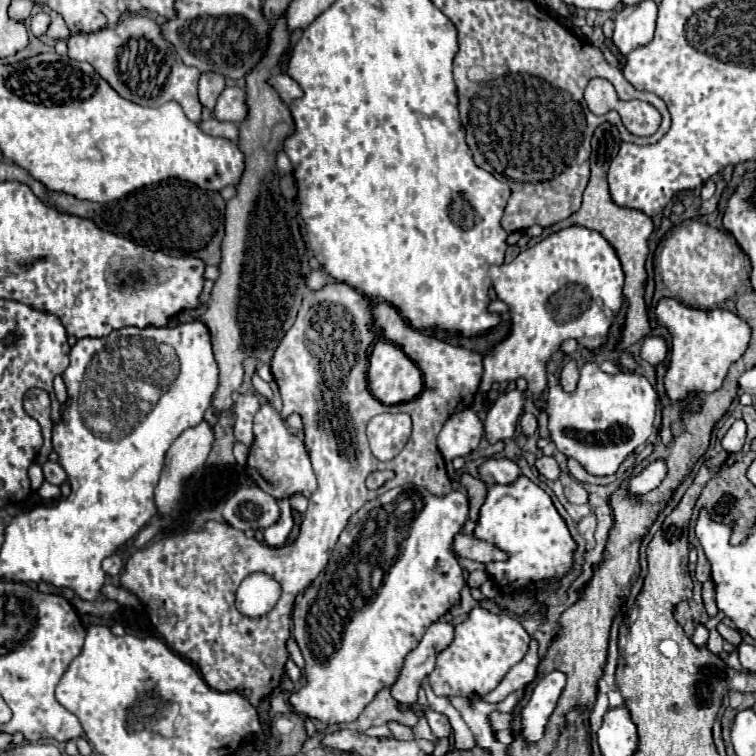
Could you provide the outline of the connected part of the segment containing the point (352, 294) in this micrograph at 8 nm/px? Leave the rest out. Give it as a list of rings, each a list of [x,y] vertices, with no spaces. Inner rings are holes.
[[[328,283],[318,291],[308,291],[302,299],[302,307],[298,311],[296,323],[286,333],[282,343],[276,347],[272,357],[272,375],[278,383],[280,395],[282,395],[282,417],[288,417],[292,413],[298,413],[304,421],[304,445],[310,453],[314,473],[318,477],[318,489],[310,497],[310,505],[304,513],[300,535],[294,543],[288,543],[284,547],[272,549],[264,543],[258,543],[254,537],[246,537],[242,531],[236,531],[228,523],[208,521],[202,531],[186,533],[186,535],[174,535],[164,537],[150,543],[144,549],[138,549],[126,563],[124,573],[120,575],[120,585],[134,593],[142,605],[148,611],[148,617],[152,625],[158,629],[158,633],[164,637],[164,641],[176,651],[182,653],[190,663],[200,667],[202,677],[206,683],[216,691],[244,691],[250,689],[250,703],[258,707],[258,703],[270,695],[282,675],[284,675],[284,663],[288,659],[286,641],[290,637],[290,613],[296,601],[296,595],[304,593],[304,589],[316,579],[316,575],[326,567],[328,557],[338,541],[338,535],[346,527],[352,513],[356,513],[366,501],[376,499],[384,491],[414,483],[426,487],[432,495],[448,495],[452,491],[450,477],[446,473],[444,459],[436,447],[436,435],[440,433],[442,425],[448,421],[448,417],[456,411],[464,411],[472,405],[474,393],[480,385],[480,371],[482,371],[482,357],[474,351],[468,351],[464,347],[452,347],[444,341],[440,341],[434,335],[424,335],[416,329],[412,329],[400,313],[388,305],[388,303],[376,303],[372,305],[366,297],[362,297],[356,289],[352,289],[346,283]],[[384,337],[396,345],[402,347],[402,351],[418,363],[422,375],[426,377],[426,389],[408,403],[400,403],[394,407],[382,405],[378,399],[374,399],[368,391],[366,383],[366,369],[368,369],[368,349],[378,339]],[[378,413],[408,413],[412,417],[412,435],[406,443],[406,447],[400,451],[400,455],[394,457],[394,461],[380,463],[372,451],[368,449],[366,439],[366,423],[378,415]],[[378,469],[392,469],[396,473],[396,479],[386,483],[382,489],[370,491],[366,489],[364,481],[372,471]],[[252,571],[264,571],[276,577],[276,581],[282,585],[282,595],[278,605],[274,609],[256,619],[252,625],[254,637],[244,637],[244,615],[234,605],[234,593],[240,581],[250,575]]]

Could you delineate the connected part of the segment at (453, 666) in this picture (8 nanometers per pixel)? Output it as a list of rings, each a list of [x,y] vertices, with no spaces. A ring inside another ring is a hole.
[[[470,611],[470,615],[454,627],[454,641],[438,653],[434,671],[428,675],[430,687],[442,697],[470,697],[486,695],[498,687],[504,675],[514,667],[528,651],[530,637],[517,619],[506,613]]]

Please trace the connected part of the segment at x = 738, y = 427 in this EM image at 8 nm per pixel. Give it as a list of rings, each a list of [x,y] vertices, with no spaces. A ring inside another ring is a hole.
[[[738,419],[738,421],[728,429],[728,433],[724,435],[724,439],[722,439],[722,449],[724,449],[726,453],[736,453],[736,451],[742,449],[744,439],[746,439],[746,423],[744,423],[742,419]]]

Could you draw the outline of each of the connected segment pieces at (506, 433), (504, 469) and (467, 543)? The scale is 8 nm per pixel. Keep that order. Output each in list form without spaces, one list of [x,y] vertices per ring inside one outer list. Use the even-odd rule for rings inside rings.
[[[508,391],[500,395],[500,399],[492,405],[484,419],[484,437],[488,443],[504,441],[514,435],[520,413],[524,411],[524,395],[522,391]]]
[[[504,457],[486,459],[478,471],[480,471],[480,479],[486,485],[496,485],[496,483],[510,485],[520,477],[520,467],[512,459],[504,459]]]
[[[458,533],[454,537],[454,541],[452,541],[452,553],[456,557],[466,557],[466,559],[480,561],[480,563],[506,559],[504,551],[496,551],[496,547],[492,547],[490,543],[474,539],[472,535],[466,535],[466,533]]]

